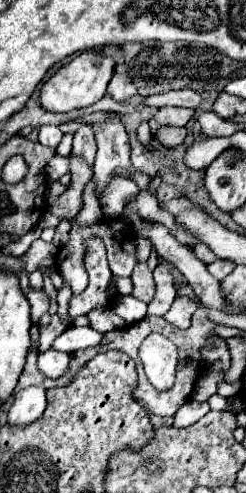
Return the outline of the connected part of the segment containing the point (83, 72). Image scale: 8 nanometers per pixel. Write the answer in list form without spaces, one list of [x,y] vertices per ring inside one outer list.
[[[84,51],[80,55],[76,55],[68,65],[60,67],[40,89],[40,105],[46,111],[54,111],[54,113],[68,113],[74,109],[82,109],[88,107],[92,103],[96,103],[98,99],[104,97],[106,87],[112,79],[114,73],[114,61],[110,57],[104,57],[98,51]]]

